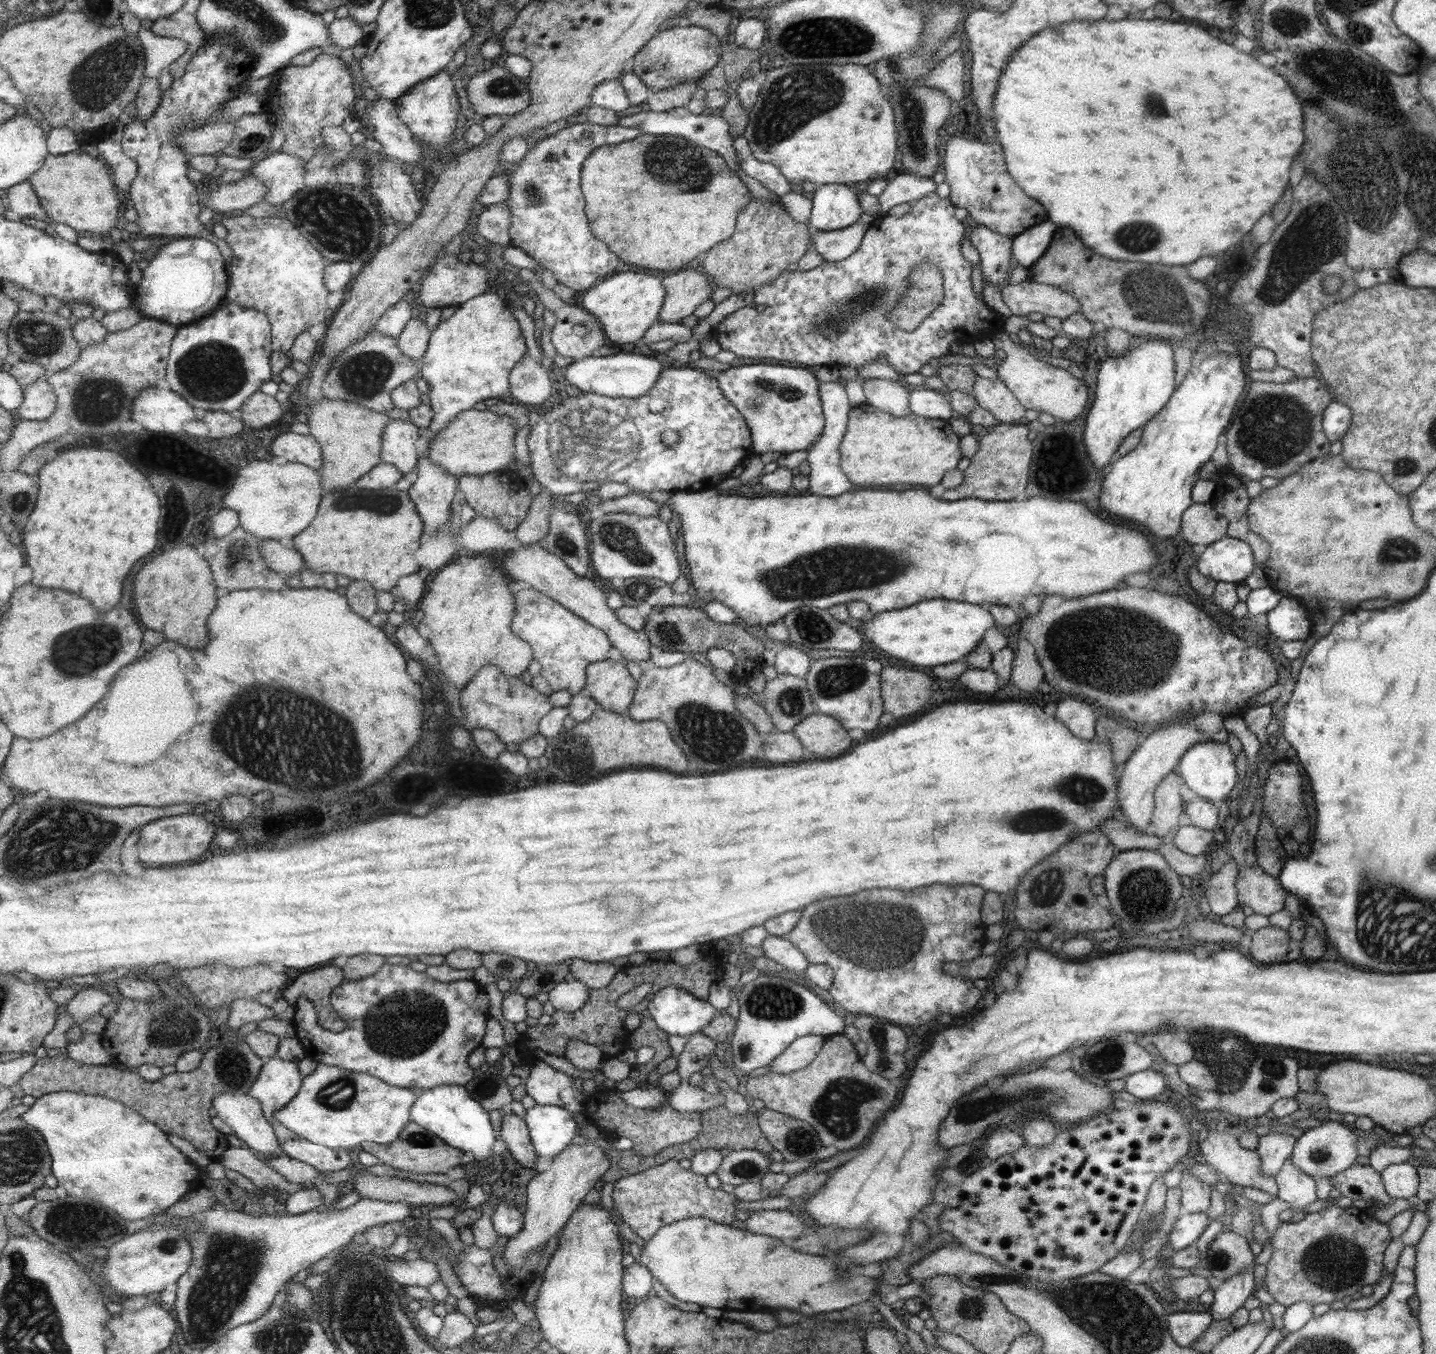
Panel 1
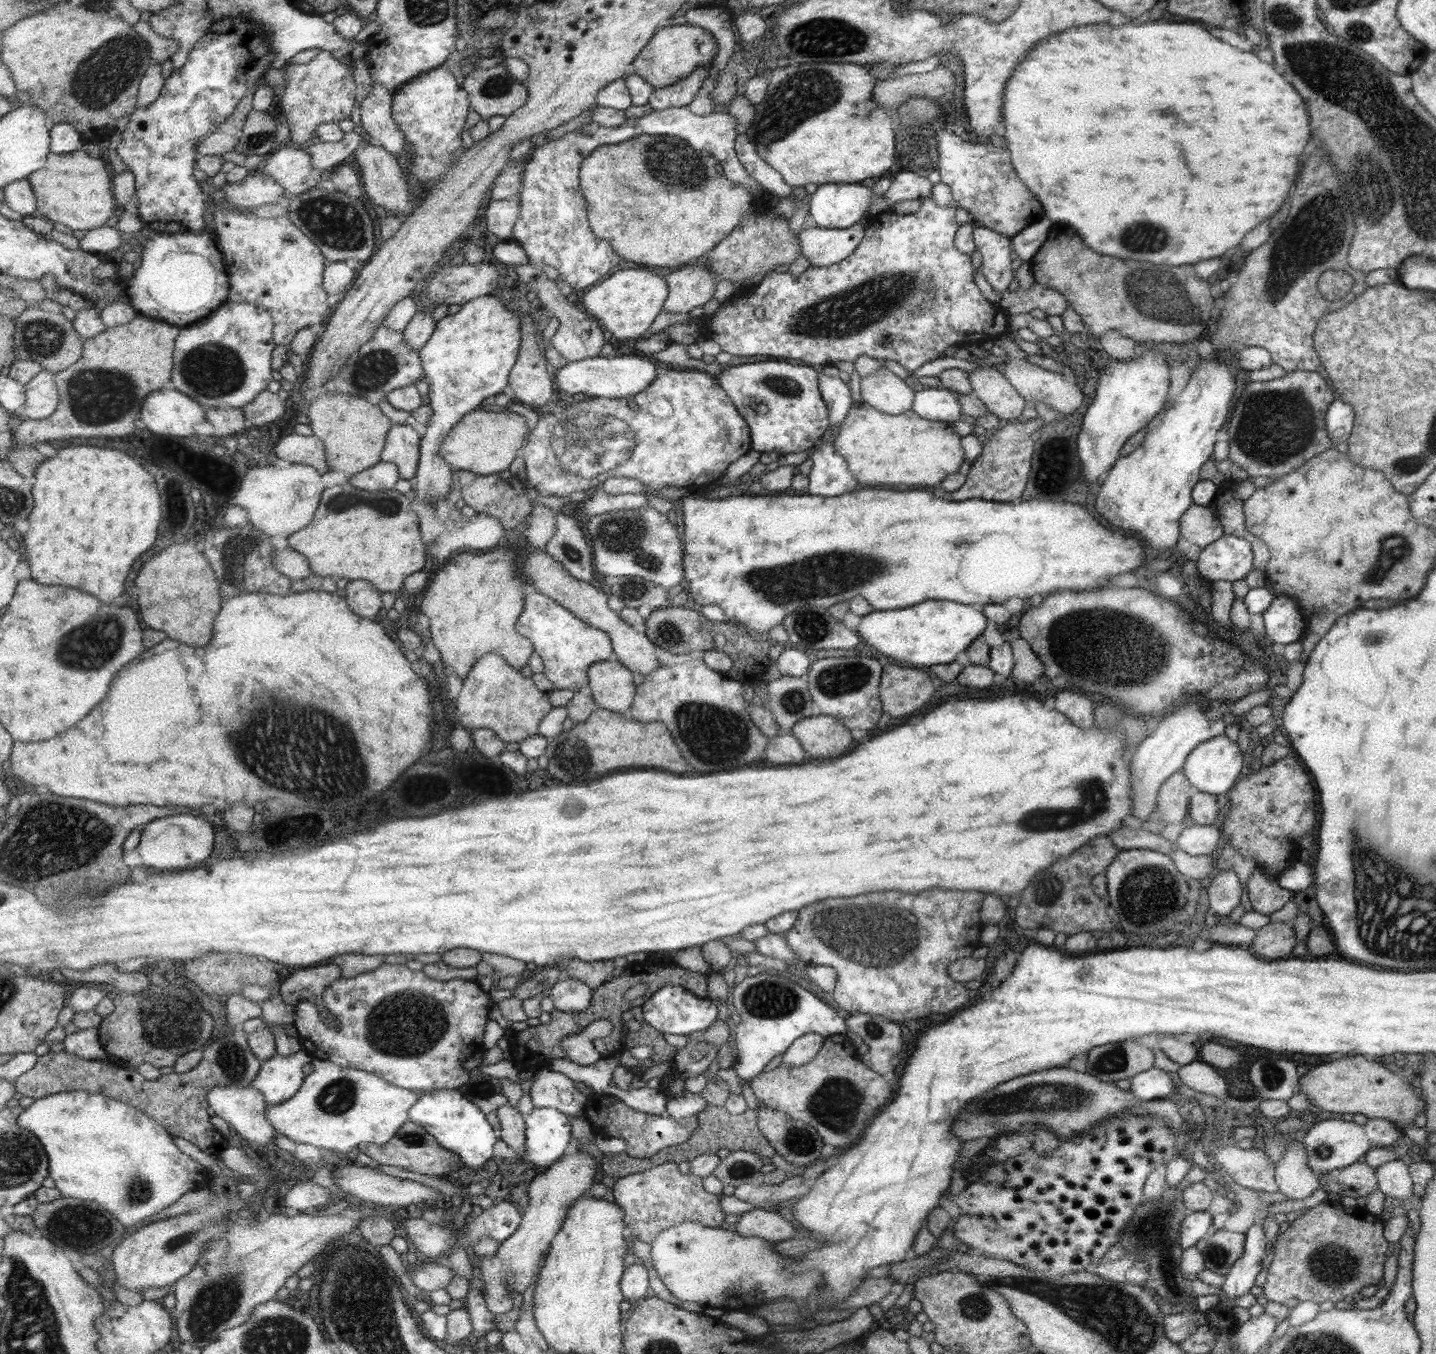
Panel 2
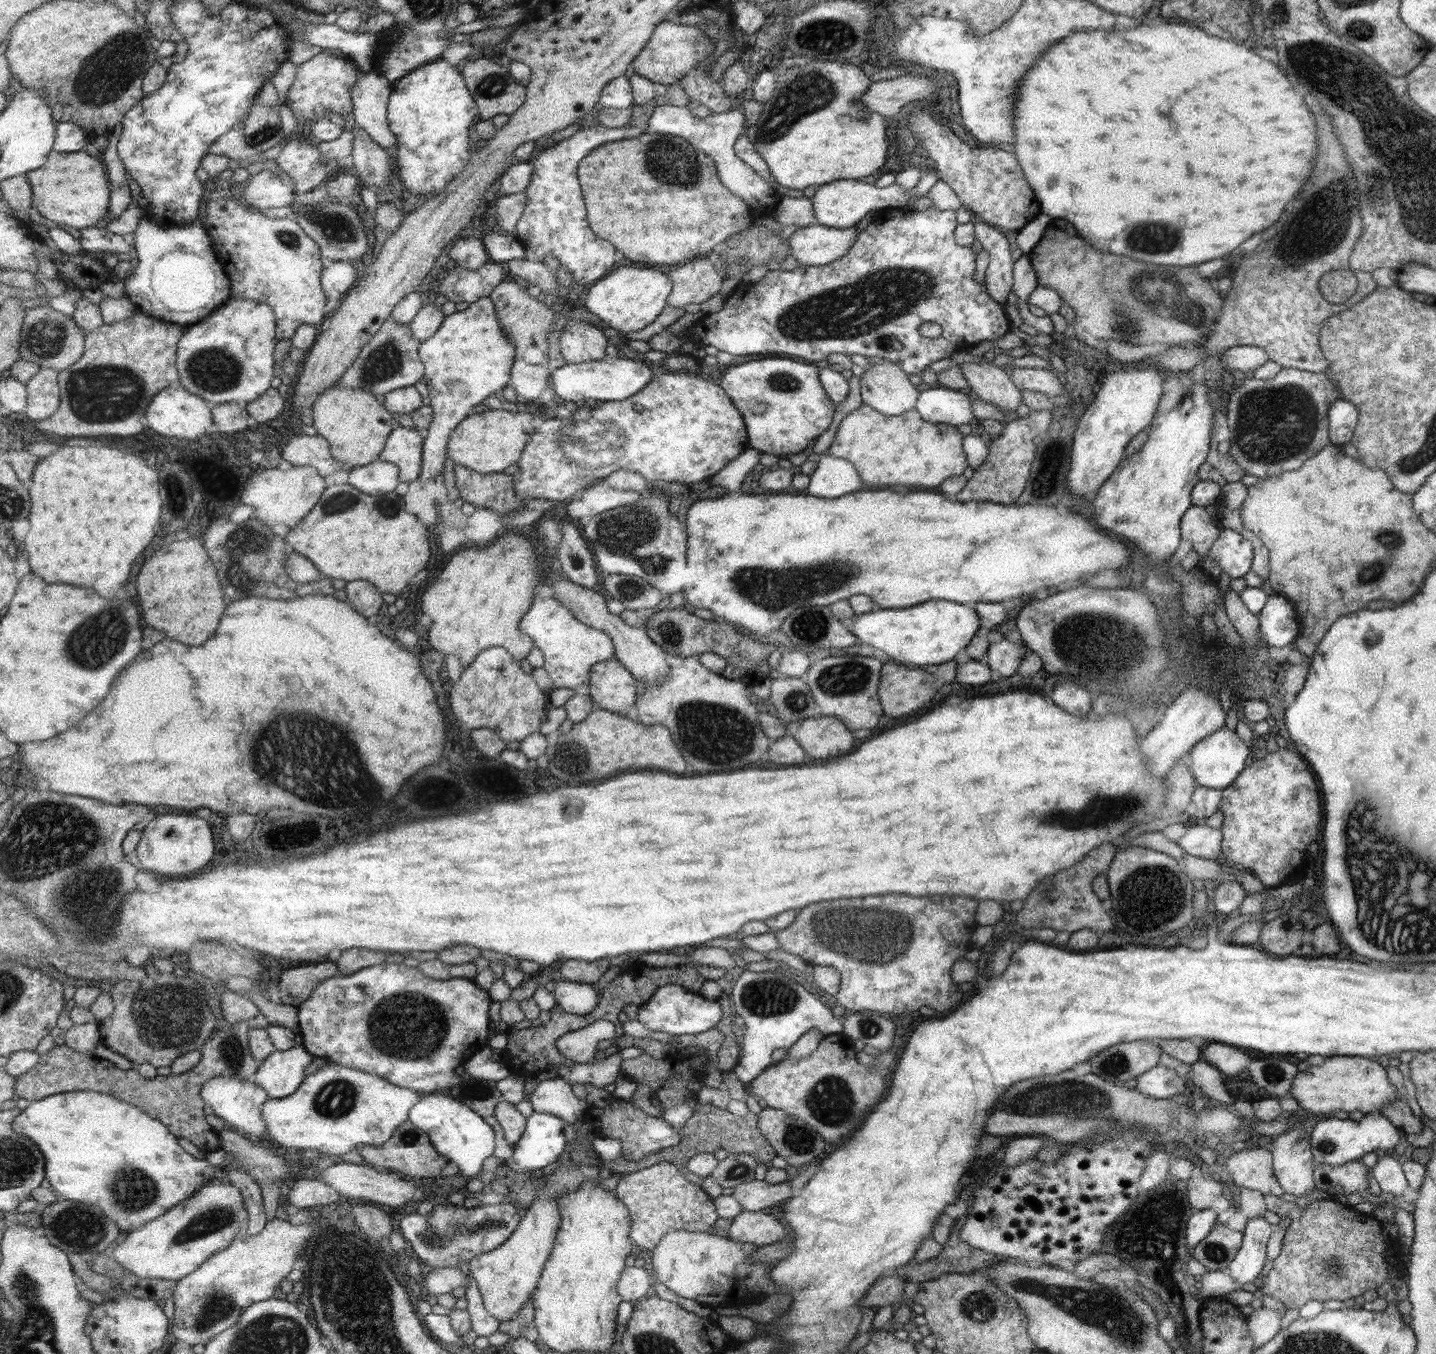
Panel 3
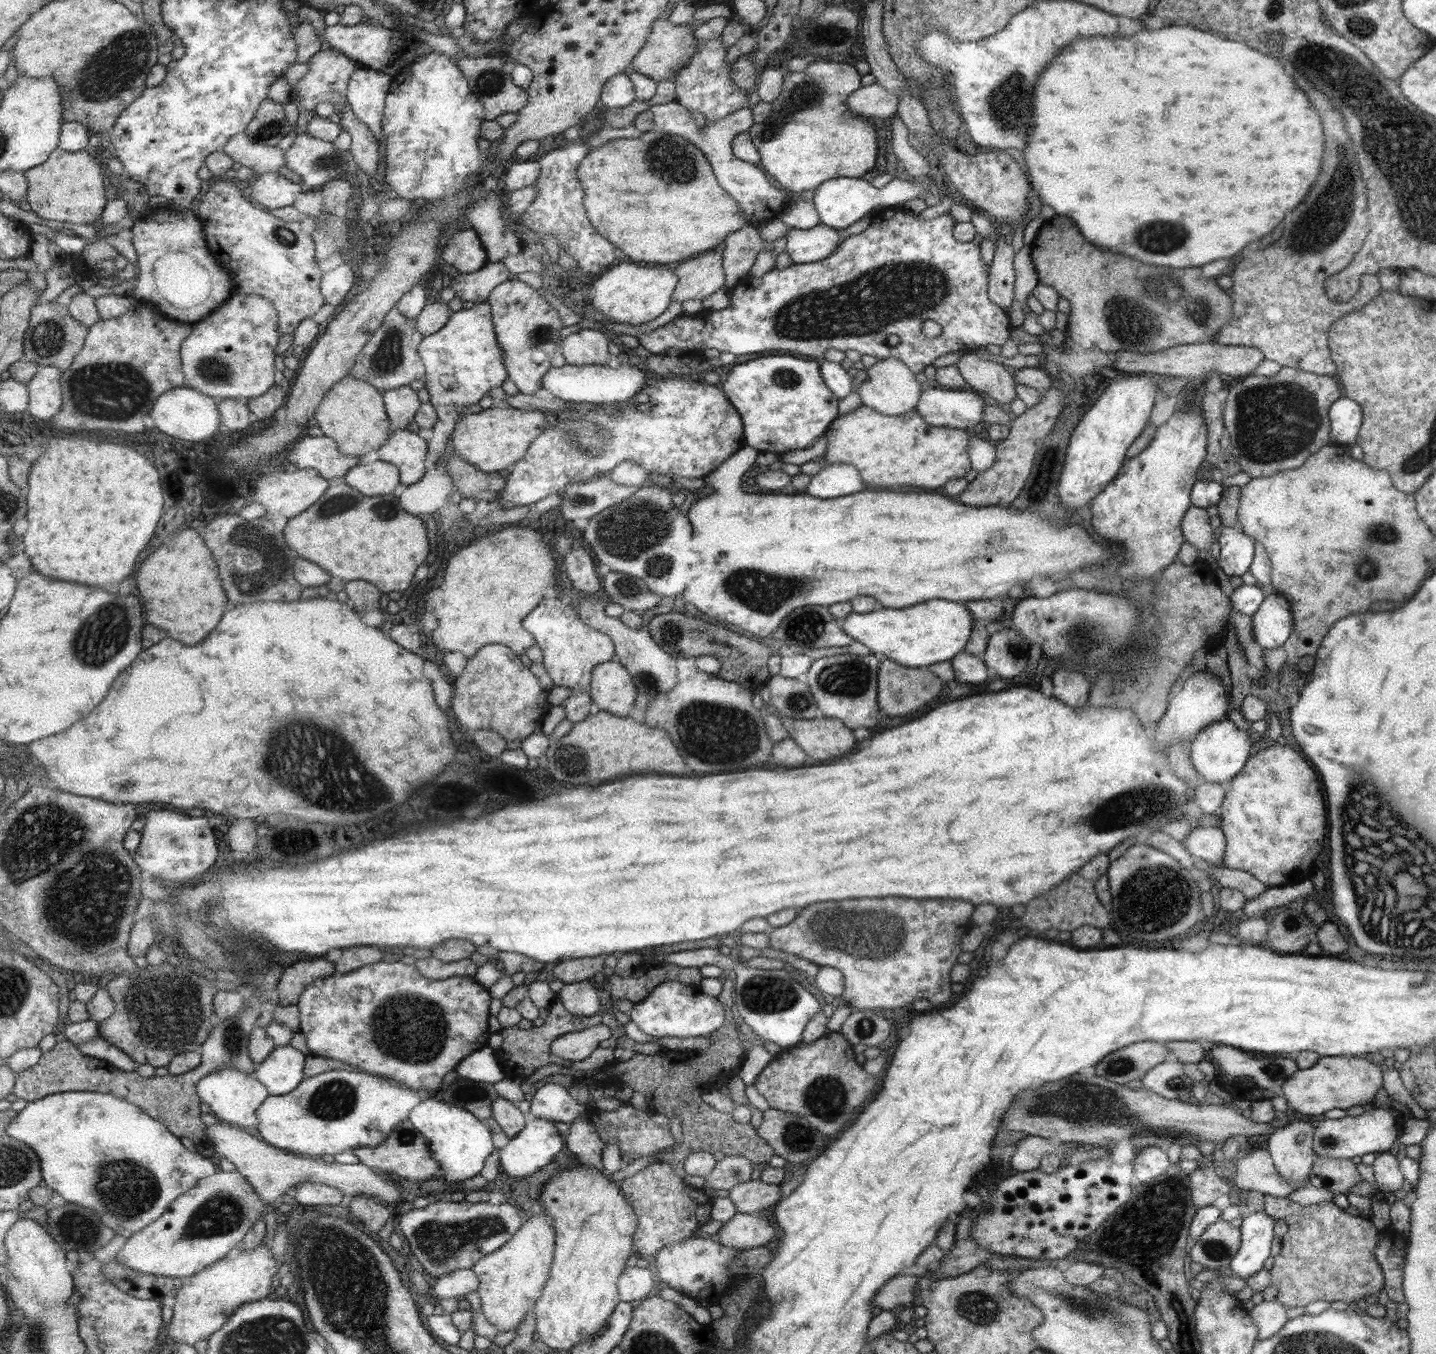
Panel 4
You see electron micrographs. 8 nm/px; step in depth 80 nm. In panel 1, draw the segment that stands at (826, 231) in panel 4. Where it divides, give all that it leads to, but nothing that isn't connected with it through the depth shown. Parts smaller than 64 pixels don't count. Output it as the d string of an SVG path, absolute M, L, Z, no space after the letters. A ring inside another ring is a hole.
M862 214L860 220L848 228L814 232L813 236L809 236L809 249L817 253L825 263L845 261L856 253L873 220L873 216Z

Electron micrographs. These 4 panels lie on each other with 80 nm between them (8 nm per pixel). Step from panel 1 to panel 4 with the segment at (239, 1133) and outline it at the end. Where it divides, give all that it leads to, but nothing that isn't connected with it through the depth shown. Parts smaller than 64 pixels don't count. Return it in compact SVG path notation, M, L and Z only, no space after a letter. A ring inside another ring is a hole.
M227 1067L202 1078L197 1083L197 1090L219 1122L245 1128L253 1133L255 1133L255 1128L259 1124L257 1111L270 1095L268 1086L265 1086L265 1083L262 1083L255 1076L255 1073L245 1072L237 1067Z

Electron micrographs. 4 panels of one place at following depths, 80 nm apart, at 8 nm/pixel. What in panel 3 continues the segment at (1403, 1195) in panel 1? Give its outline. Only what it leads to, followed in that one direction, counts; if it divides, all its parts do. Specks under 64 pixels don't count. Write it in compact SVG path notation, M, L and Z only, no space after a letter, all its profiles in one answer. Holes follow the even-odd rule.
M1390 1152L1381 1153L1371 1171L1381 1192L1390 1193L1395 1198L1399 1199L1408 1186L1401 1164L1397 1161L1397 1157Z

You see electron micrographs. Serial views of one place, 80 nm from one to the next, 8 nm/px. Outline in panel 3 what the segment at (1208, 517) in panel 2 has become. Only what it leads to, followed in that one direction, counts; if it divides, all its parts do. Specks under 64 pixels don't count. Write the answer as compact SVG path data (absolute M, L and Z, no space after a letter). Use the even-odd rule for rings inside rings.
M1193 506L1181 518L1181 538L1187 540L1199 558L1205 558L1217 540L1219 524L1207 515L1204 507Z

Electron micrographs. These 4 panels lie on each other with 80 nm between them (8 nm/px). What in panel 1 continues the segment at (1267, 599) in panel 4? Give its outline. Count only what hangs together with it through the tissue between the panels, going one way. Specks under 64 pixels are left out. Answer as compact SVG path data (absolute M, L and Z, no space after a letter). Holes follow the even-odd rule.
M1281 597L1278 603L1269 612L1265 613L1268 631L1275 636L1278 642L1304 641L1312 630L1312 619L1302 603L1295 598Z

